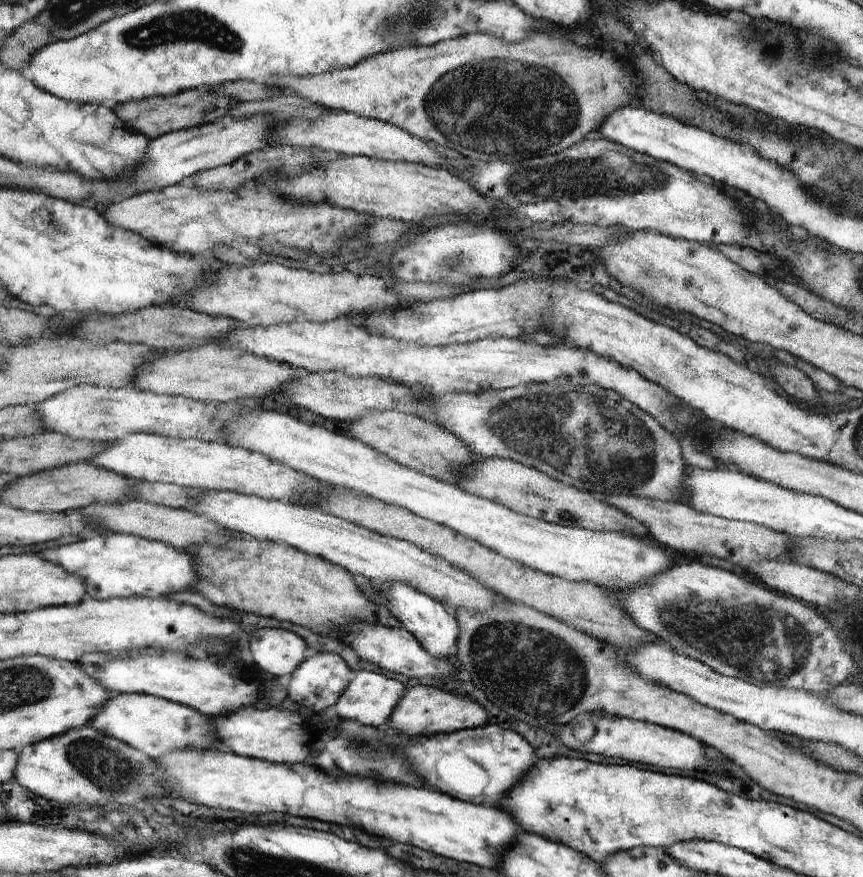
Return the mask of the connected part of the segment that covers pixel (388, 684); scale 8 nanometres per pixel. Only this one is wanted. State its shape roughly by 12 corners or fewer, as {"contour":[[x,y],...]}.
{"contour":[[360,670],[332,713],[387,726],[406,692],[398,680]]}

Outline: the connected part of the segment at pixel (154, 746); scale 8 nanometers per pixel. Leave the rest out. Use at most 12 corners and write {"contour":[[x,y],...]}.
{"contour":[[119,693],[90,724],[160,759],[218,751],[215,717]]}

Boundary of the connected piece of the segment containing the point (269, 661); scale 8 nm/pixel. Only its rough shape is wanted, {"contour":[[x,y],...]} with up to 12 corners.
{"contour":[[288,630],[247,642],[261,672],[289,678],[310,651]]}

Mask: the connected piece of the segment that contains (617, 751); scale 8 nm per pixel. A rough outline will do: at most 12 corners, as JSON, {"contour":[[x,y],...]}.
{"contour":[[596,716],[596,734],[574,750],[674,770],[740,774],[712,746],[646,722]]}

